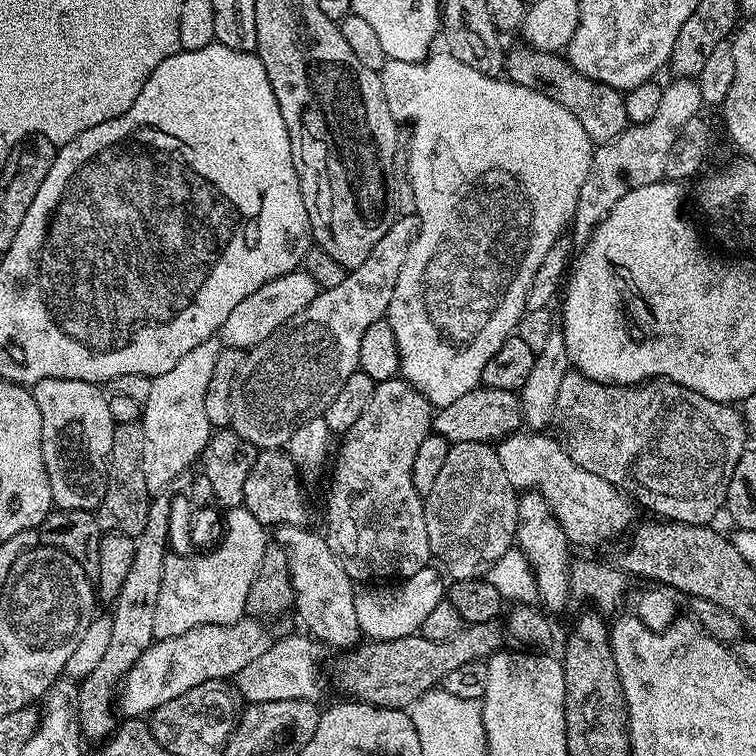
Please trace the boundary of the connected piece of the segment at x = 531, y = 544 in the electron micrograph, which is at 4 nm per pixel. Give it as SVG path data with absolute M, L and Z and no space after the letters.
M525 491L519 497L515 543L532 564L539 603L549 613L557 614L556 612L562 611L568 600L570 601L572 591L570 559L568 560L570 541L541 492Z

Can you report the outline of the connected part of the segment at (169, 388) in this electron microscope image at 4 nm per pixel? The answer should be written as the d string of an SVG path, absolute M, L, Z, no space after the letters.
M219 339L198 342L166 374L152 377L150 398L142 406L144 449L142 470L146 474L149 493L155 494L171 489L172 483L204 454L204 447L214 431L210 418L206 418L206 386L214 378L214 366L222 351Z

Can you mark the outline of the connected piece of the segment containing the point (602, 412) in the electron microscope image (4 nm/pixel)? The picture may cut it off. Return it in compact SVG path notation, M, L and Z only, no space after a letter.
M570 370L562 378L562 386L558 386L554 424L560 427L558 436L565 450L582 470L590 470L590 474L598 474L598 478L628 490L640 487L665 496L672 515L669 517L675 523L708 526L725 507L734 466L738 466L738 458L742 458L750 443L743 415L732 408L735 407L731 403L702 398L702 394L672 380L603 384Z

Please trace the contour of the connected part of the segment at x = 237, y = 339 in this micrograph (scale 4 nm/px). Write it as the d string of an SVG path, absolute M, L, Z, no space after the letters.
M303 270L287 272L266 282L266 286L254 290L254 294L250 294L250 298L242 298L242 302L238 302L238 306L234 306L234 310L230 310L226 322L218 333L223 347L247 350L258 346L258 342L270 338L270 334L274 334L274 330L278 330L287 320L294 318L294 314L298 314L298 310L310 306L310 302L314 302L317 291L314 278L310 278L310 274L306 274Z

